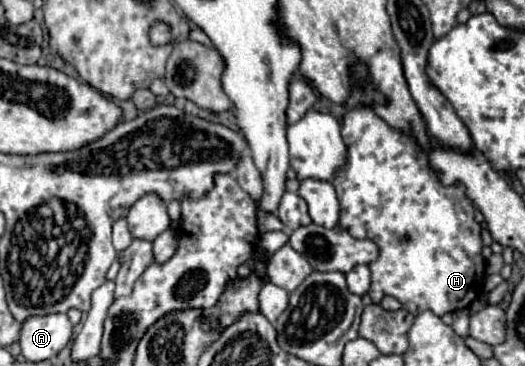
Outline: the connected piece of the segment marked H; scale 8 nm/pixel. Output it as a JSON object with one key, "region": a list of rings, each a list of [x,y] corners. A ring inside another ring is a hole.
{"region":[[[369,107],[349,109],[345,113],[341,133],[347,145],[347,163],[333,179],[333,187],[341,203],[339,225],[349,235],[357,239],[371,239],[379,247],[377,261],[369,263],[369,297],[373,303],[381,303],[383,297],[391,295],[413,315],[429,309],[439,317],[469,307],[483,291],[485,259],[481,255],[481,225],[475,221],[475,207],[467,197],[465,187],[461,183],[443,185],[425,153],[421,153],[407,135],[379,119]]]}

